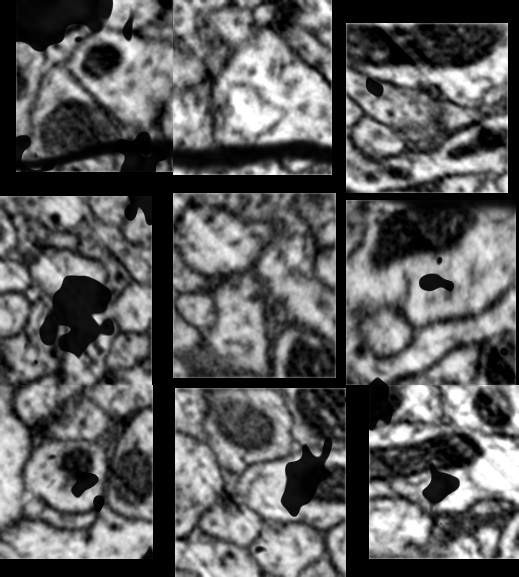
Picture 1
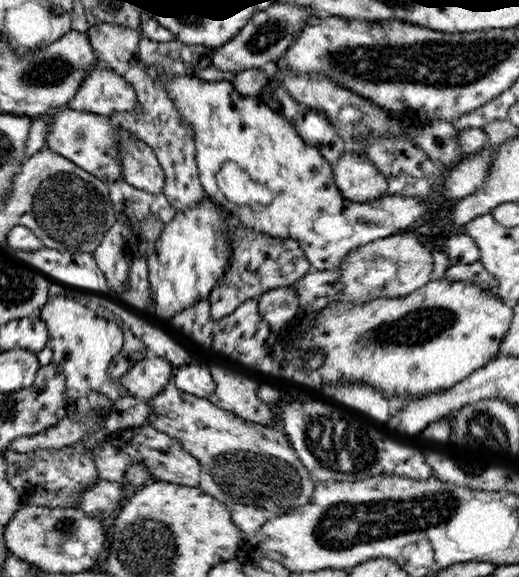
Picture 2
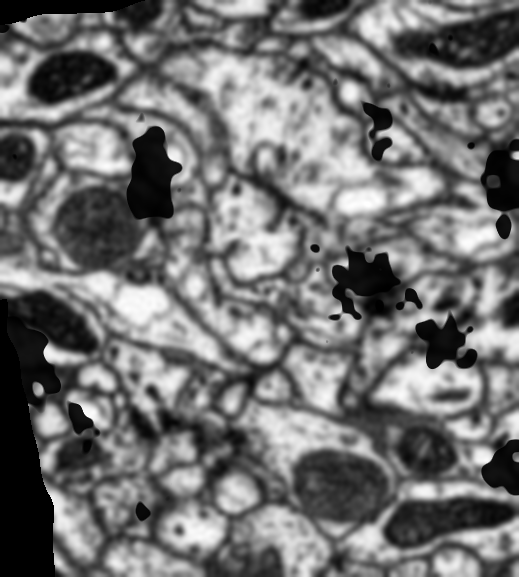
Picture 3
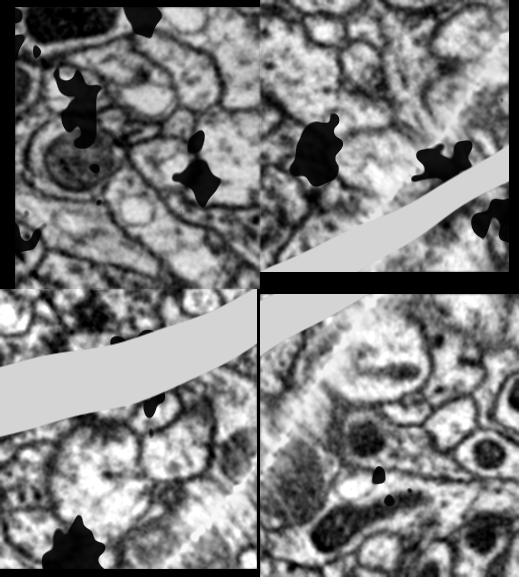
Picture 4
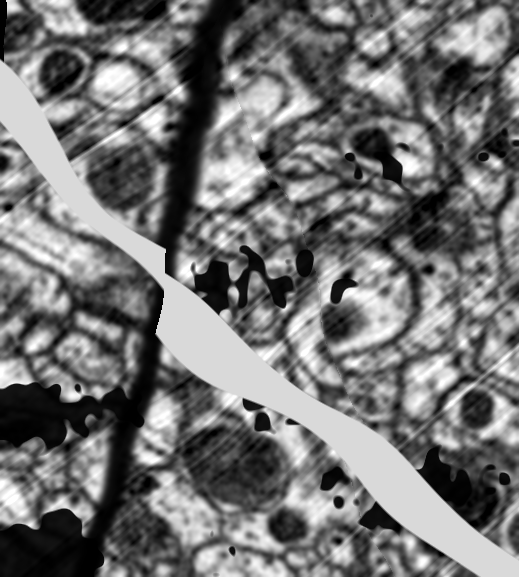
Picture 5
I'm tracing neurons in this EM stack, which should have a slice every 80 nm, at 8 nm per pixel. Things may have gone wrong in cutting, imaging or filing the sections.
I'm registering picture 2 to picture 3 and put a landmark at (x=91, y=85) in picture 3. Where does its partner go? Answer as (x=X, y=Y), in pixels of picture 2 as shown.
(x=70, y=83)

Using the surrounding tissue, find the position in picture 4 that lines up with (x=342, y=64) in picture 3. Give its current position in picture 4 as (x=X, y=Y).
(x=314, y=10)

